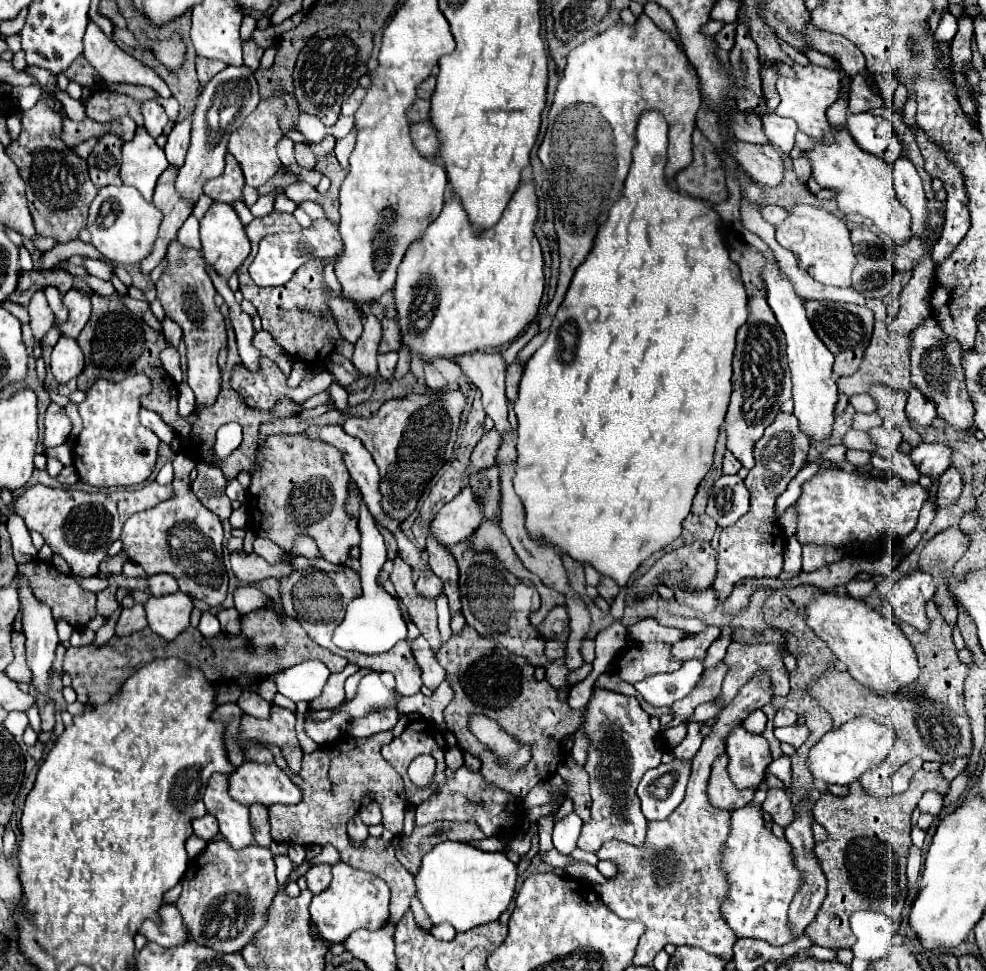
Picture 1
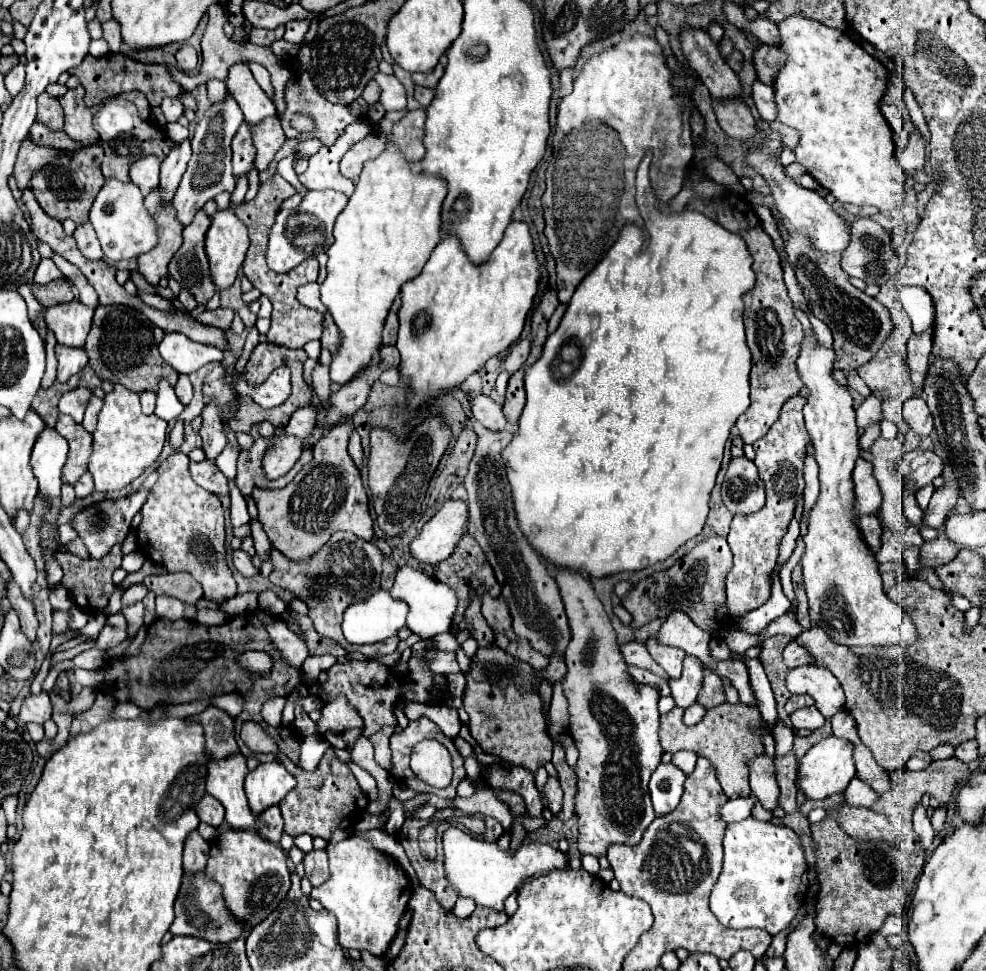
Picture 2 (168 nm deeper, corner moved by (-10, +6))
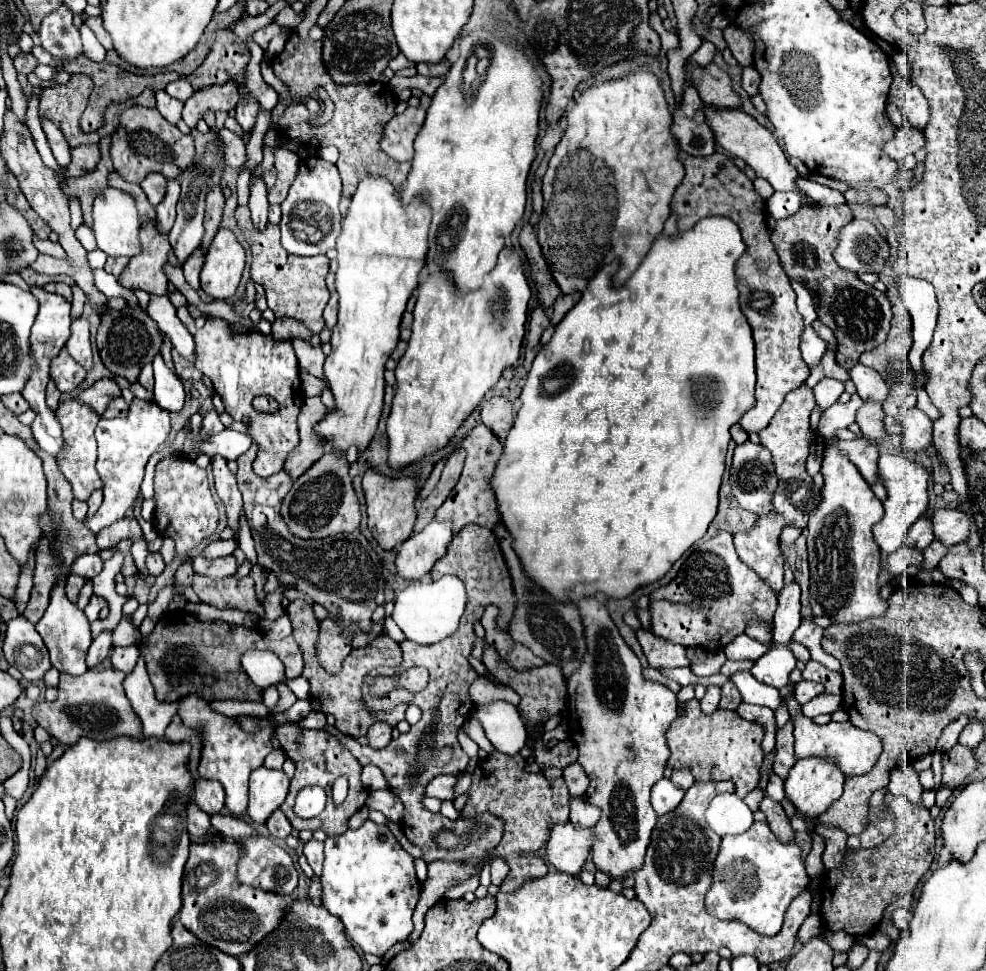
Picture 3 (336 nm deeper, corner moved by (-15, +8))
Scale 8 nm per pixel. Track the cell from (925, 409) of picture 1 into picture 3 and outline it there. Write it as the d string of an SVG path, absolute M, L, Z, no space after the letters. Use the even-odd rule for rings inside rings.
M917 406L909 408L903 416L903 450L923 450L931 444L933 422Z

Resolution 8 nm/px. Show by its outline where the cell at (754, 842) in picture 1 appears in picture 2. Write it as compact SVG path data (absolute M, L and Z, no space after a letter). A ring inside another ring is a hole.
M754 816L742 820L742 824L728 824L724 834L724 866L710 894L710 910L726 928L762 928L768 934L776 934L788 928L798 908L804 904L808 892L808 864L804 860L804 848L798 834L786 826L772 822L760 822Z

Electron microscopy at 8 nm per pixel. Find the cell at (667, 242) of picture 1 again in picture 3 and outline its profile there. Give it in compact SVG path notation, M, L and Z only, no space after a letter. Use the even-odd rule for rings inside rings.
M709 216L709 218L703 218L703 220L699 220L691 230L679 232L677 236L665 236L665 234L661 234L661 236L653 242L653 246L651 246L649 254L645 256L645 260L641 262L641 266L635 270L635 274L633 274L623 286L615 288L615 284L613 284L613 278L615 278L615 262L613 262L611 266L605 266L599 274L595 274L595 278L589 282L587 290L583 292L581 300L579 300L579 302L565 314L565 318L555 326L555 334L553 334L551 342L549 342L545 348L539 350L539 354L537 354L537 358L535 358L535 362L533 362L533 368L531 368L531 372L529 372L529 378L527 378L527 382L525 382L525 386L523 386L523 392L521 392L521 396L519 396L521 408L519 408L517 418L515 418L515 424L513 424L513 428L509 430L509 436L507 436L507 440L505 440L505 450L503 450L501 460L499 460L497 466L495 466L491 484L493 484L493 488L495 488L495 496L497 496L501 520L503 520L503 524L507 526L507 530L511 530L511 534L513 534L513 538L515 538L513 548L515 548L515 552L519 554L519 558L521 558L521 562L523 562L523 566L525 566L525 572L527 572L543 590L547 590L547 592L553 594L555 598L577 602L579 598L583 598L583 596L593 596L595 592L603 592L605 596L611 596L611 598L625 598L625 596L629 596L635 588L639 588L639 586L643 586L643 584L649 584L649 582L655 582L655 580L659 580L661 576L665 576L667 570L681 558L681 554L683 554L691 544L695 544L699 538L705 536L709 524L713 522L713 518L715 518L715 514L717 514L717 502L719 502L719 500L717 500L717 494L719 494L721 476L723 476L723 468L725 468L727 444L729 444L729 440L731 440L729 428L731 428L733 424L737 424L737 422L741 420L741 416L743 416L747 410L751 410L751 406L755 406L755 350L753 350L753 336L751 336L751 326L749 326L747 318L743 318L743 312L741 312L741 308L739 308L739 290L737 290L737 276L735 276L735 266L737 266L737 262L739 262L739 258L741 258L743 254L745 254L745 244L743 244L743 240L741 240L741 232L739 232L737 224L735 224L733 220L729 220L729 218L725 218L725 216ZM561 364L573 366L573 374L575 374L573 378L575 378L575 380L573 380L565 390L561 390L561 392L557 392L557 394L545 396L545 394L543 394L543 380L545 380L557 366L561 366Z

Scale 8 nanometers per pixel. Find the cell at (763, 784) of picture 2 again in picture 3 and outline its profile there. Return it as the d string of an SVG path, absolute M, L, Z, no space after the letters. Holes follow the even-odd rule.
M765 794L765 798L761 800L759 808L767 814L767 824L779 836L781 842L789 842L795 836L795 832L791 830L789 818L787 818L787 814L783 810L783 806L779 802L775 802L773 798L769 798L769 794Z

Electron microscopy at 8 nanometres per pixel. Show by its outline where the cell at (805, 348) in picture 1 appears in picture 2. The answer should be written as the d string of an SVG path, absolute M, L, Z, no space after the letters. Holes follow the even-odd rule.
M804 338L798 358L800 378L804 386L810 388L804 408L806 430L820 466L820 496L808 516L808 532L804 536L806 552L800 560L810 602L810 618L816 626L826 630L834 642L844 646L914 644L914 622L884 594L878 562L856 524L852 470L858 458L858 428L848 390L832 380L834 356L834 350L820 346L816 338Z

